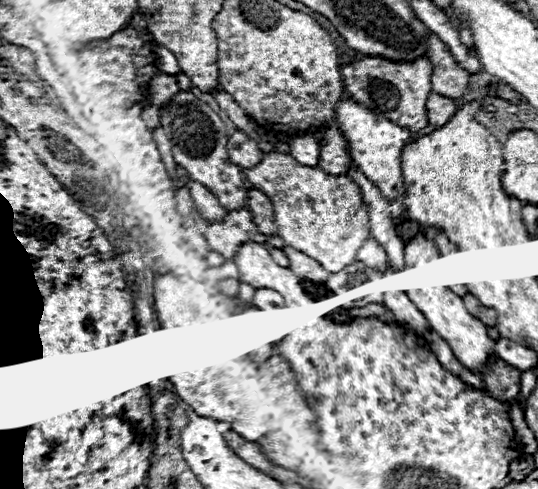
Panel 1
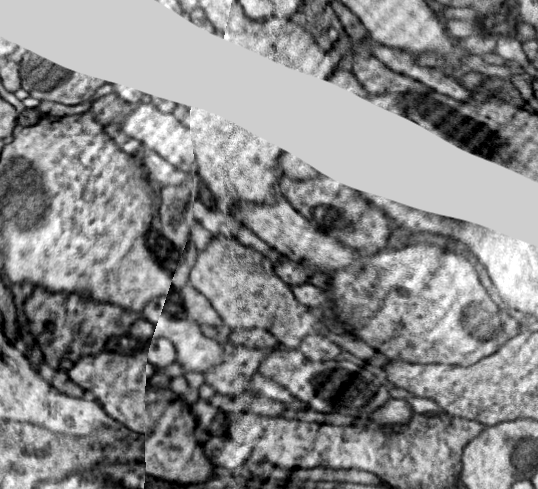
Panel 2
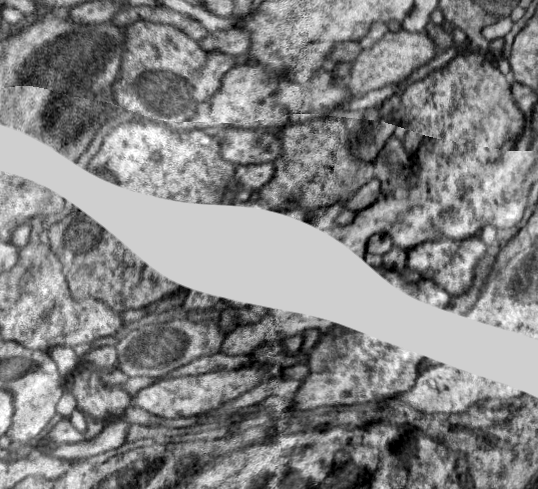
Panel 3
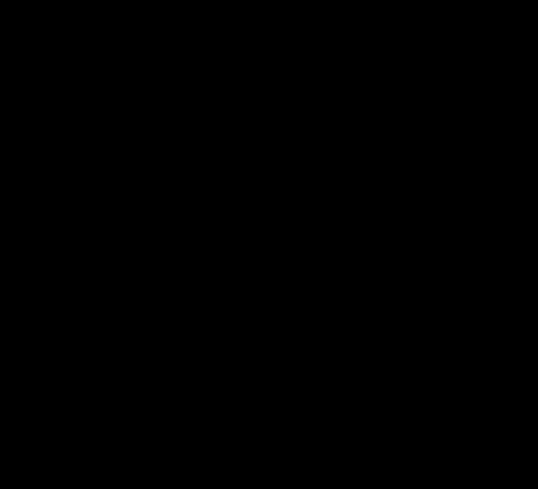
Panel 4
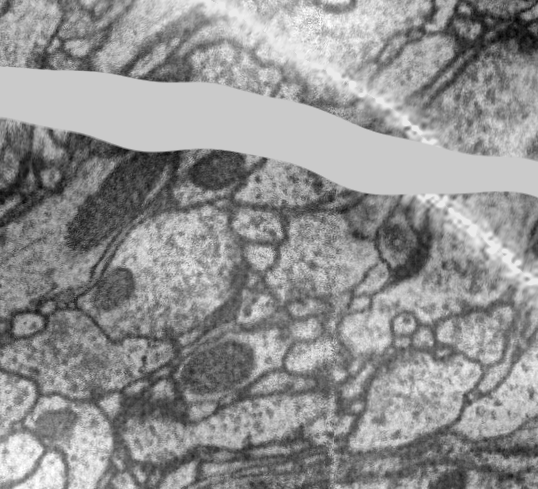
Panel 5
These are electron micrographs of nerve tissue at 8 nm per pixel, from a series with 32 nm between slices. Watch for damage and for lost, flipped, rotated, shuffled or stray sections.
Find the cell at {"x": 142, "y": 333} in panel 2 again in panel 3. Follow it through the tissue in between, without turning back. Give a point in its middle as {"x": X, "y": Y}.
{"x": 396, "y": 259}

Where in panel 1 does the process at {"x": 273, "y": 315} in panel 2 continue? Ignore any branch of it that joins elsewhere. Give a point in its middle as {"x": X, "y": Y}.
{"x": 325, "y": 217}

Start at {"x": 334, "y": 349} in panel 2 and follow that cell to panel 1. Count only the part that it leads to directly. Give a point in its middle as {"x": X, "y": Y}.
{"x": 242, "y": 150}

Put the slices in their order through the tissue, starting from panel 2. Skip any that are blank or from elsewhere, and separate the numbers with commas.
2, 1, 5, 3

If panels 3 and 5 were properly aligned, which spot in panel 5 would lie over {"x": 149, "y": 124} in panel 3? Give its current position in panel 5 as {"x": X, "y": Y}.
{"x": 162, "y": 213}

